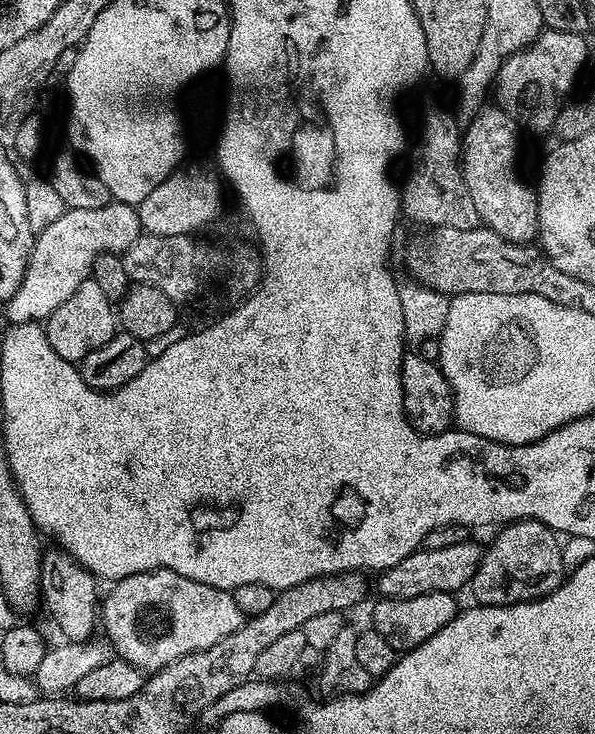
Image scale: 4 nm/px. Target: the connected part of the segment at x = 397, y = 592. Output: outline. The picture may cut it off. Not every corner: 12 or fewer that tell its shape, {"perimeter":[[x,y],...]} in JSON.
{"perimeter":[[467,539],[421,547],[379,573],[379,595],[459,593],[478,576]]}

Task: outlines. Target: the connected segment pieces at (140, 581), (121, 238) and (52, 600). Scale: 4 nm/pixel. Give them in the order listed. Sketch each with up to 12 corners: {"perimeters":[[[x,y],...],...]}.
{"perimeters":[[[169,568],[102,600],[119,659],[151,674],[244,623],[231,591]],[[133,205],[70,208],[38,232],[13,325],[44,322],[102,254],[136,241]],[[44,552],[42,602],[61,637],[98,632],[97,577],[69,552]]]}

